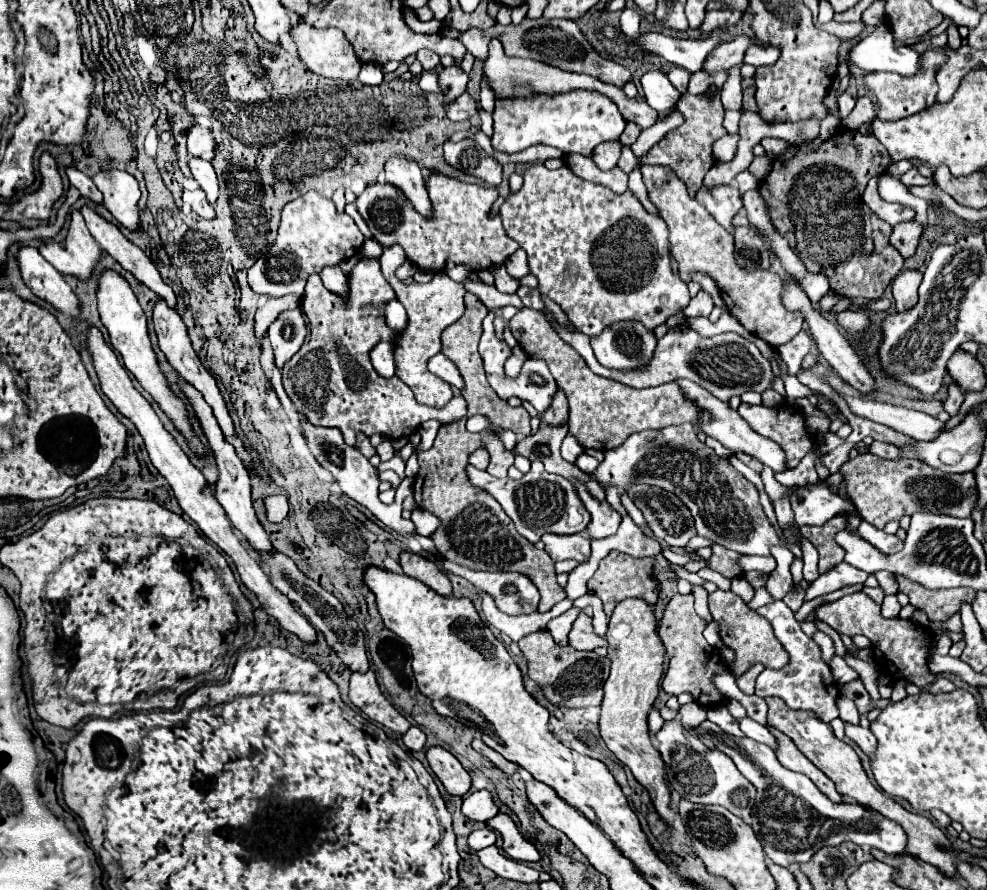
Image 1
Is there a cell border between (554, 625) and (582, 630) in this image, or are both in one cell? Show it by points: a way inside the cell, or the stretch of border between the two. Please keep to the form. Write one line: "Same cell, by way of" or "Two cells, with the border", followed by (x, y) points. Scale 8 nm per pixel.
Two cells, with the border (569, 645), (569, 635), (571, 635), (572, 626), (575, 624), (575, 621), (578, 619), (578, 616), (581, 613), (583, 613)

